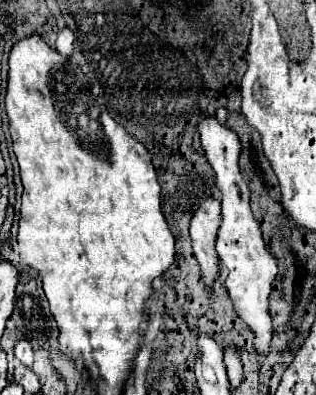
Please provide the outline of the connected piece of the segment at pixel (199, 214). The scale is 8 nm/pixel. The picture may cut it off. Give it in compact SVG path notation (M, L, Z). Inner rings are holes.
M209 197L201 201L193 213L191 219L191 241L195 249L195 257L201 265L201 283L205 289L211 291L213 283L219 277L221 265L219 257L215 251L215 241L217 241L217 231L221 225L221 205L215 197Z

